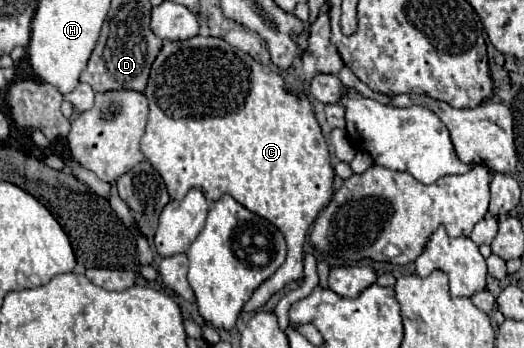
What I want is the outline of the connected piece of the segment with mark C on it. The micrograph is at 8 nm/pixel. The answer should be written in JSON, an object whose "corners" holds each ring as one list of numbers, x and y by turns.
{"corners":[[193,36,177,42,165,40,151,66,145,94,149,100,149,122,141,138,141,150,155,170,159,170,171,198,185,198,191,188,203,190,207,202,231,194,247,210,275,224,287,238,287,260,243,306,243,312,255,312,277,290,303,278,303,244,307,230,333,196,335,170,309,98,303,92,287,90,281,74,267,70,249,54,213,36]]}

